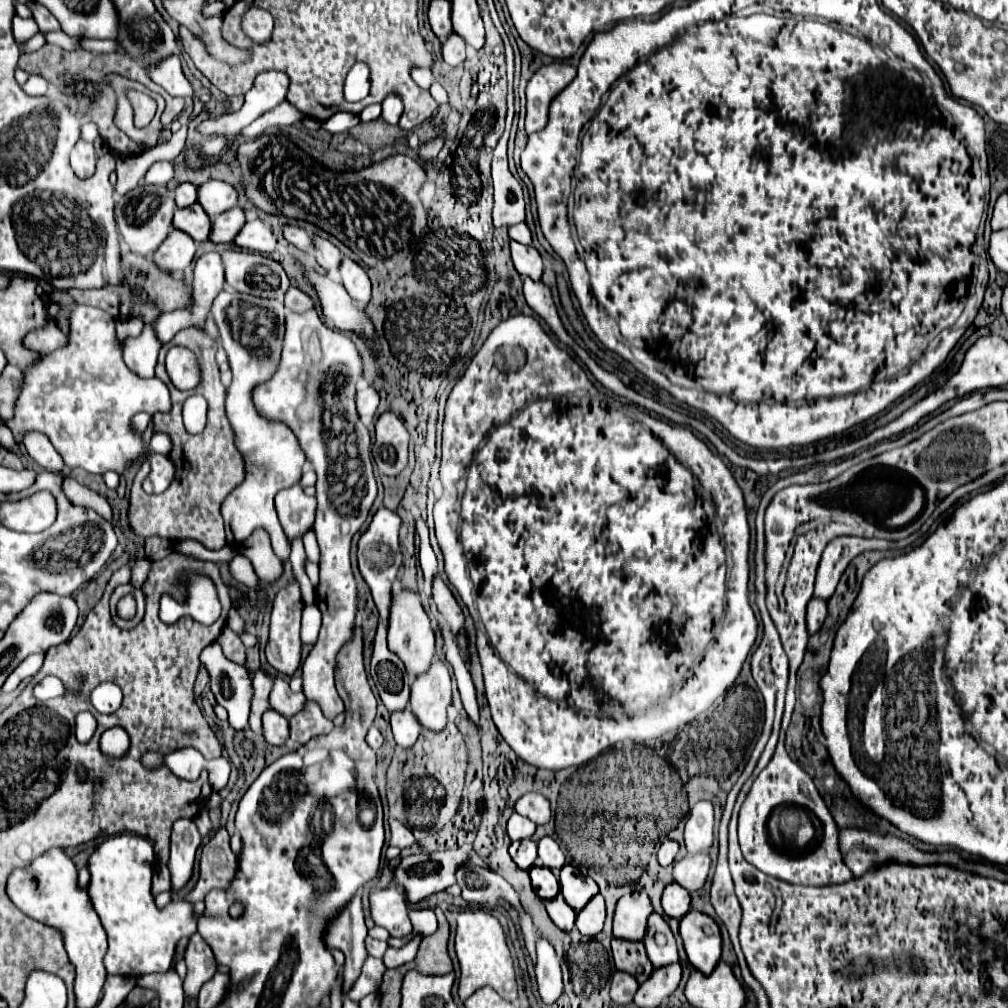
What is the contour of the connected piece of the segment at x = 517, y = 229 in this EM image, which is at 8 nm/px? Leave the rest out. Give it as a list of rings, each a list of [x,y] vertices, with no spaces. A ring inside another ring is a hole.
[[[525,222],[511,226],[511,228],[509,228],[509,236],[511,236],[513,240],[521,242],[521,244],[531,244],[531,232],[529,232],[529,228],[527,228]]]

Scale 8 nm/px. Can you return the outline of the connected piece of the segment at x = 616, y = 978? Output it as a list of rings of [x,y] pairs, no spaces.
[[[617,970],[611,976],[611,998],[617,1004],[631,1004],[637,988],[639,988],[639,984],[631,974],[625,974],[625,972]]]

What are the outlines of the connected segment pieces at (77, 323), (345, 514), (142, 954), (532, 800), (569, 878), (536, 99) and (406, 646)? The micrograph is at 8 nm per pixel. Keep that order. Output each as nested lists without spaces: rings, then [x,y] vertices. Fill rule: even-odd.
[[[71,304],[71,334],[69,344],[59,348],[47,356],[43,356],[33,368],[25,372],[25,386],[17,400],[17,414],[7,426],[13,430],[17,442],[21,442],[21,434],[25,430],[39,430],[45,432],[55,450],[61,454],[63,462],[71,468],[83,468],[93,474],[103,474],[107,470],[115,470],[121,474],[130,463],[145,454],[141,446],[141,436],[131,432],[131,418],[137,412],[171,412],[171,398],[169,388],[159,378],[137,378],[127,366],[123,364],[121,350],[115,342],[115,320],[109,318],[103,310]]]
[[[317,308],[301,314],[289,312],[277,376],[261,384],[253,394],[255,404],[263,416],[281,420],[291,426],[301,442],[301,448],[305,450],[305,456],[313,462],[317,472],[315,486],[319,506],[313,532],[321,548],[321,580],[317,586],[317,606],[323,612],[323,626],[319,632],[319,640],[303,662],[303,694],[311,702],[319,704],[321,712],[329,720],[345,710],[343,700],[335,690],[333,668],[339,648],[349,640],[349,634],[355,626],[357,588],[349,562],[351,538],[367,520],[367,514],[377,496],[377,484],[371,464],[371,436],[367,426],[361,424],[355,408],[355,382],[361,378],[361,372],[363,360],[349,332],[329,328],[319,316]],[[331,374],[343,374],[343,382],[329,380]]]
[[[137,834],[113,836],[107,842],[103,842],[89,858],[89,872],[91,872],[89,898],[109,936],[109,950],[105,956],[105,966],[109,974],[143,976],[153,972],[167,972],[175,954],[175,946],[179,938],[183,938],[183,936],[173,936],[175,926],[171,928],[171,920],[149,920],[149,902],[153,902],[151,878],[153,878],[155,866],[157,866],[157,858],[155,858],[153,844],[145,836],[137,836]]]
[[[531,792],[531,794],[521,796],[517,800],[517,804],[515,804],[515,812],[527,816],[535,824],[547,824],[551,820],[549,800],[543,794],[537,794],[537,792]]]
[[[571,864],[561,868],[559,886],[561,886],[561,894],[565,902],[577,912],[599,892],[597,882],[585,876],[577,866],[571,866]]]
[[[563,62],[541,66],[533,74],[533,78],[527,84],[527,118],[525,118],[527,134],[533,134],[545,128],[551,100],[565,86],[569,86],[575,76],[577,76],[577,70]]]
[[[395,592],[389,620],[389,650],[399,656],[407,671],[413,676],[425,673],[435,660],[435,634],[431,622],[421,606],[421,600],[413,592]]]

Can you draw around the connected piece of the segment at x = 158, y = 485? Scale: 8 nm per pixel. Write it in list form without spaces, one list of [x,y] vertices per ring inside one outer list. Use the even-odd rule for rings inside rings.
[[[147,456],[147,460],[151,462],[151,472],[143,482],[143,490],[147,494],[163,492],[165,488],[169,488],[169,482],[173,480],[175,468],[167,456]]]

